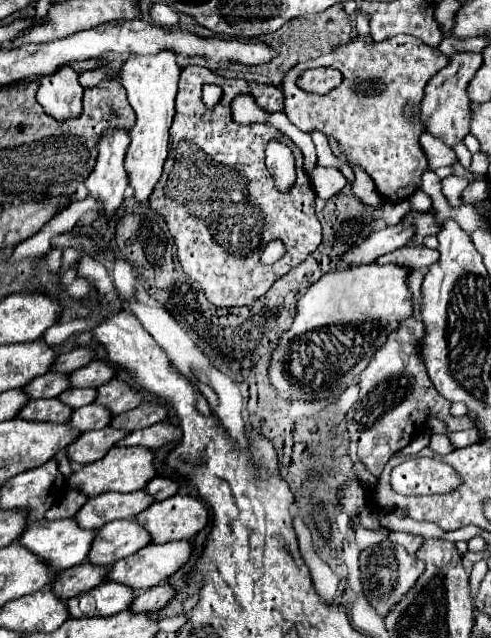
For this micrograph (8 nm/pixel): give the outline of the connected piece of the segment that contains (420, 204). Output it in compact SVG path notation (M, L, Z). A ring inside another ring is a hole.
M416 191L416 195L410 197L410 203L414 211L428 211L432 207L432 199L424 191Z

